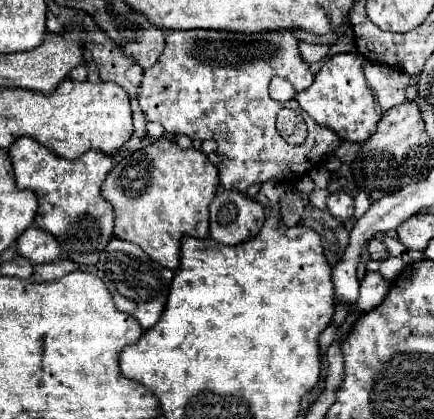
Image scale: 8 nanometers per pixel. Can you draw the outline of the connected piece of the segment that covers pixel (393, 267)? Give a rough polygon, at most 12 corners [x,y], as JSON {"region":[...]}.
{"region":[[388,256],[380,262],[380,274],[386,280],[394,280],[404,262]]}

